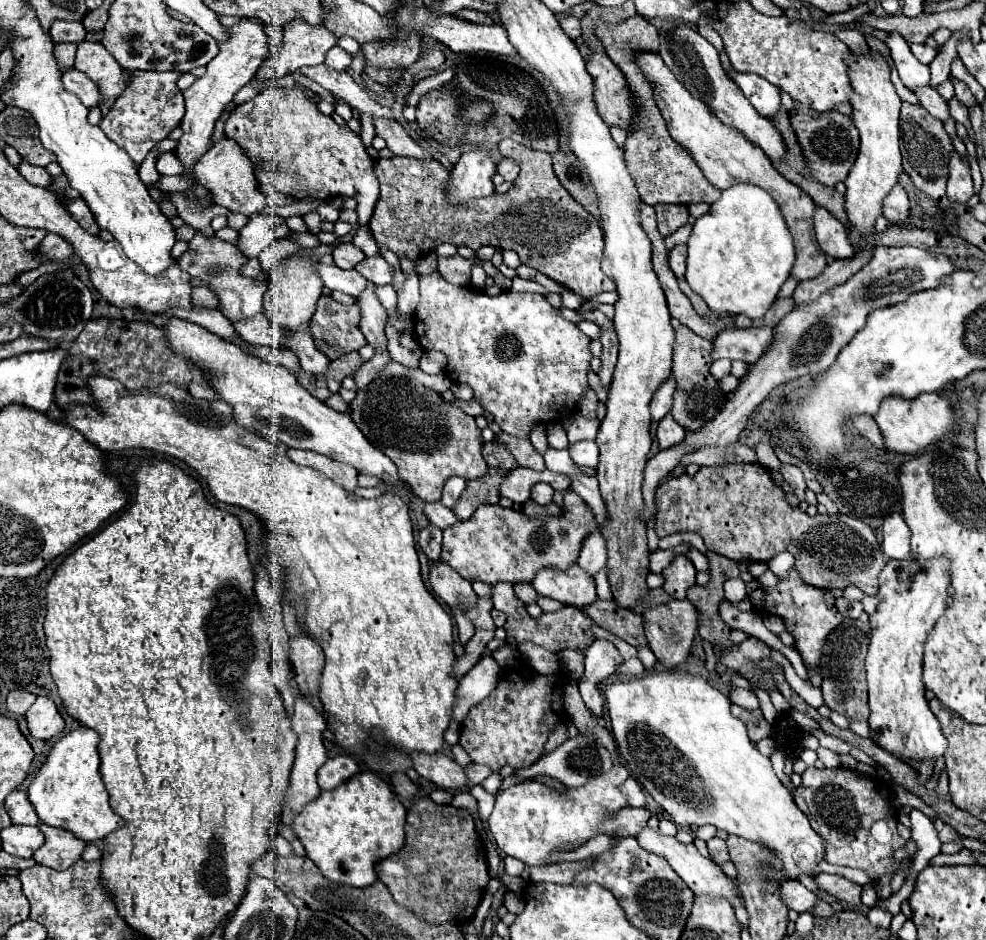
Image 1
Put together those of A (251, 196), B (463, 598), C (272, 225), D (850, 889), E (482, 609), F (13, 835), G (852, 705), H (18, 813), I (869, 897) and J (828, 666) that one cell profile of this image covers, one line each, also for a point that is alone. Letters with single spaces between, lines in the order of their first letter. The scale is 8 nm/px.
A
B
C
D
E
F
G J
H
I

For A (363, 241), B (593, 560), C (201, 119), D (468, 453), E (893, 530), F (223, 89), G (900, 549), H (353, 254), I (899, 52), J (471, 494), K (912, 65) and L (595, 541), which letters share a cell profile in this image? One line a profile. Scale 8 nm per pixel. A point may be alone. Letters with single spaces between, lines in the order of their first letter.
A
B L
C F
D
E G
H
I K
J

